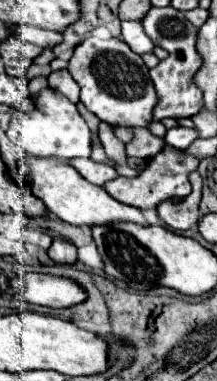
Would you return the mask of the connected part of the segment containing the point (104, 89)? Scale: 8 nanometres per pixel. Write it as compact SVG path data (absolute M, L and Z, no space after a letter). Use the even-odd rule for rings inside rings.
M86 38L80 46L76 46L68 62L68 72L80 84L80 102L108 126L146 128L154 120L152 110L158 98L148 74L148 66L142 62L140 54L132 52L130 46L120 38Z

